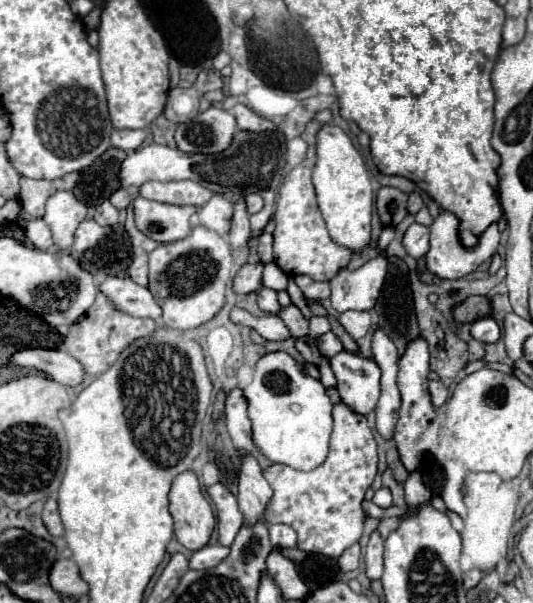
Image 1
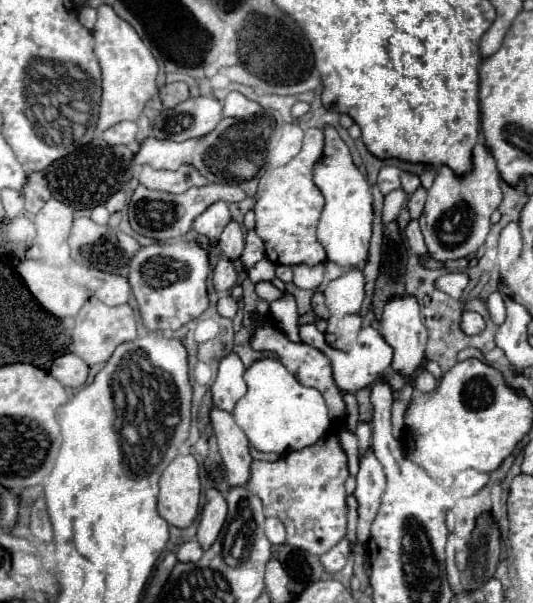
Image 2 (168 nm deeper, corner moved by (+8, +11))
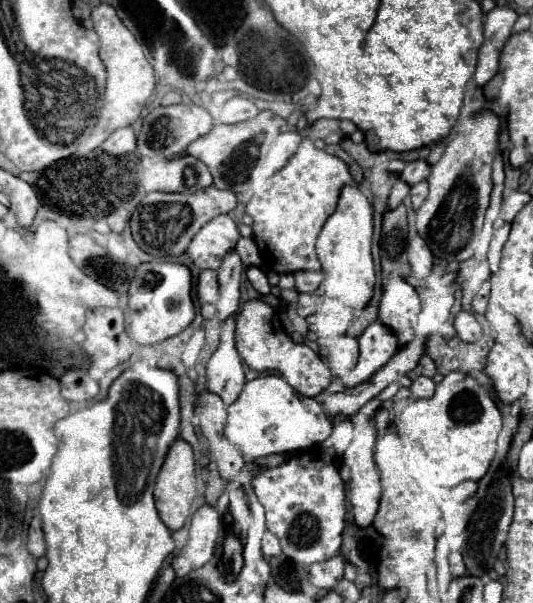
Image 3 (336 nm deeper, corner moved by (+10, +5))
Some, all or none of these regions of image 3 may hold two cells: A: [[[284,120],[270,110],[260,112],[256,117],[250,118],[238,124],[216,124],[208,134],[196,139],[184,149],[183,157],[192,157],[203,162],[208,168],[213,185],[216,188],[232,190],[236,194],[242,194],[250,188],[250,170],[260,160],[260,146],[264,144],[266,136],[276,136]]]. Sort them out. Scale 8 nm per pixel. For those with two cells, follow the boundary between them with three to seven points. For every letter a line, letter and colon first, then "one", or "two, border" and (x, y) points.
A: one

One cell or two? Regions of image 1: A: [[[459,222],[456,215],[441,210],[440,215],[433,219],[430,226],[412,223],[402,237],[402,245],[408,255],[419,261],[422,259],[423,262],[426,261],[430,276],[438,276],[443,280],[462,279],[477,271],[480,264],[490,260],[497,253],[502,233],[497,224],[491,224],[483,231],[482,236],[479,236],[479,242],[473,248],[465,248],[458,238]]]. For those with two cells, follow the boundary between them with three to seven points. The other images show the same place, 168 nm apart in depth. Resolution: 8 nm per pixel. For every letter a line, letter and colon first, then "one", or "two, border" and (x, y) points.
A: two, border (429, 226), (428, 249), (423, 259)

